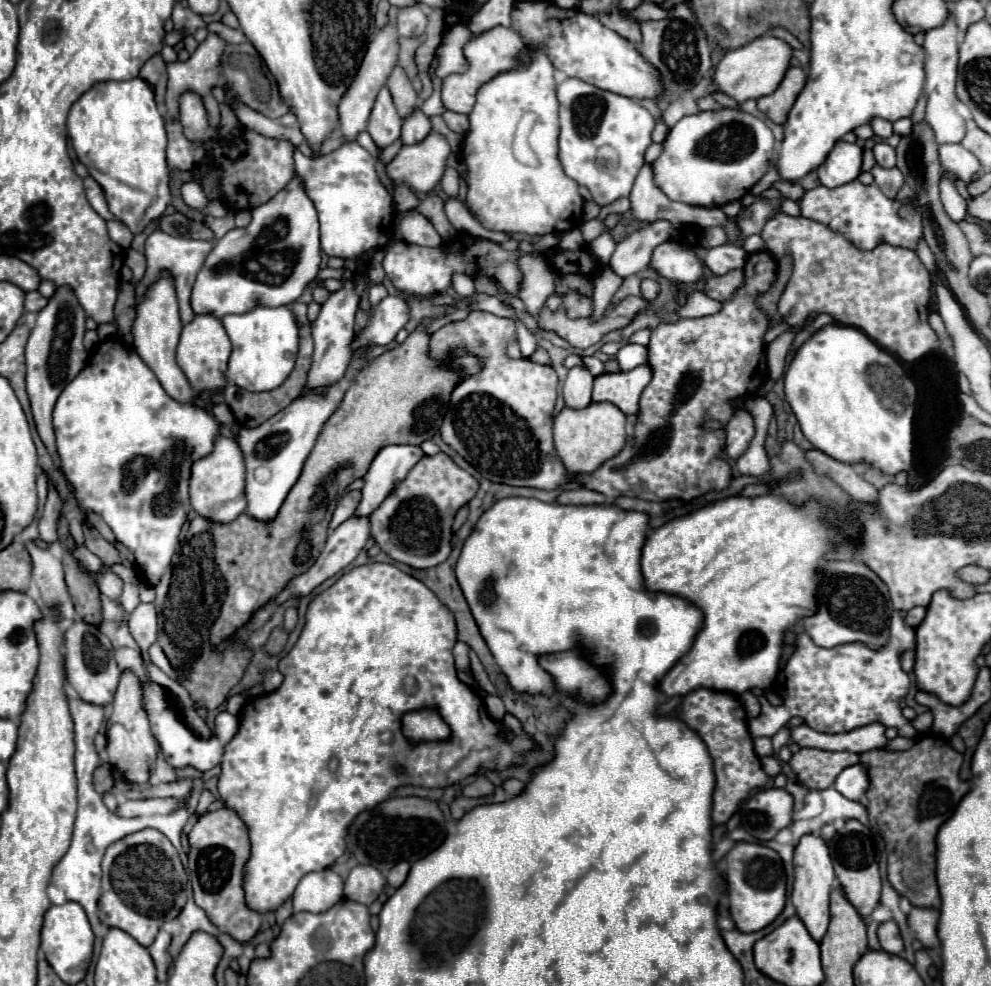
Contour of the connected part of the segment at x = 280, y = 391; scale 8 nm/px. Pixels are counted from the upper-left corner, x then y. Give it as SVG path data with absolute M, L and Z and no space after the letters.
M300 326L300 352L298 352L298 358L296 358L296 366L292 370L292 374L284 380L282 386L278 386L276 390L270 390L270 392L248 392L248 390L242 390L238 388L236 384L228 384L226 390L224 390L224 402L230 406L234 418L238 420L240 426L246 426L246 428L256 428L260 426L262 422L266 422L270 416L278 414L282 408L286 408L288 404L292 404L300 392L302 392L302 386L306 382L306 374L310 370L310 364L312 364L312 334L310 334L310 326Z

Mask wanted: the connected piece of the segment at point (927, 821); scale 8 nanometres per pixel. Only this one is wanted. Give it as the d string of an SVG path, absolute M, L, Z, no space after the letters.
M924 736L904 752L890 752L886 748L862 752L860 762L868 768L868 814L886 842L888 880L892 888L908 898L912 906L938 910L940 894L934 874L934 838L968 792L968 784L958 778L962 754L940 738Z

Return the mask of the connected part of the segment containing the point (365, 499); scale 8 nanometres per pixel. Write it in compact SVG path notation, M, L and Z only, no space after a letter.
M386 446L386 448L382 448L382 450L376 454L370 470L368 470L366 476L364 476L362 500L360 500L354 516L358 516L358 518L370 516L370 514L394 492L396 484L406 478L406 474L410 472L410 468L412 468L422 456L424 456L424 454L422 454L420 446Z

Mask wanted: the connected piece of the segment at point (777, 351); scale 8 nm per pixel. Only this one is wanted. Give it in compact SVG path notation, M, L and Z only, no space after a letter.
M786 330L782 332L768 348L766 348L766 358L768 358L768 370L770 370L770 378L776 382L782 376L782 368L784 362L788 358L788 350L792 346L794 340L794 332Z

